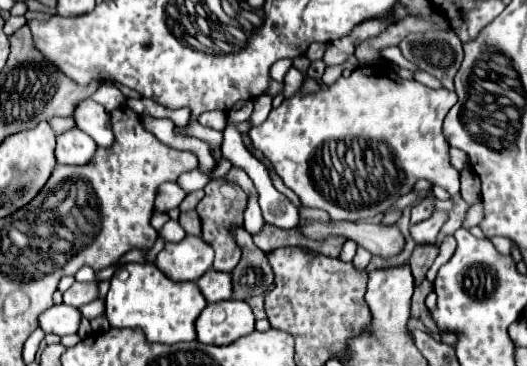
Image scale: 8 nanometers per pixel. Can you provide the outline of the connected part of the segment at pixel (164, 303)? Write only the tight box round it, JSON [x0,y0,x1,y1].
[105,263,207,343]

